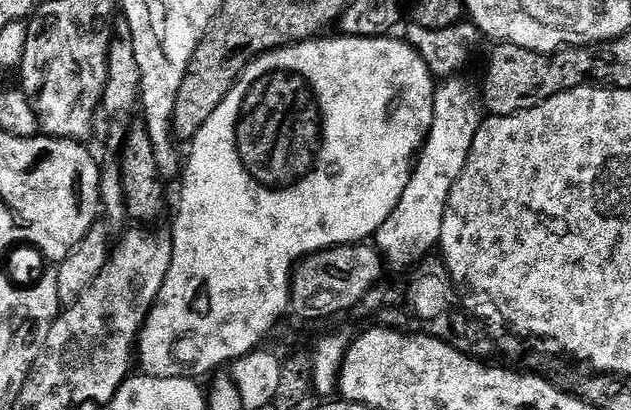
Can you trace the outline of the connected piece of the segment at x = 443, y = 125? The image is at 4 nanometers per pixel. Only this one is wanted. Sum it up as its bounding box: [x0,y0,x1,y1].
[377,76,481,266]

